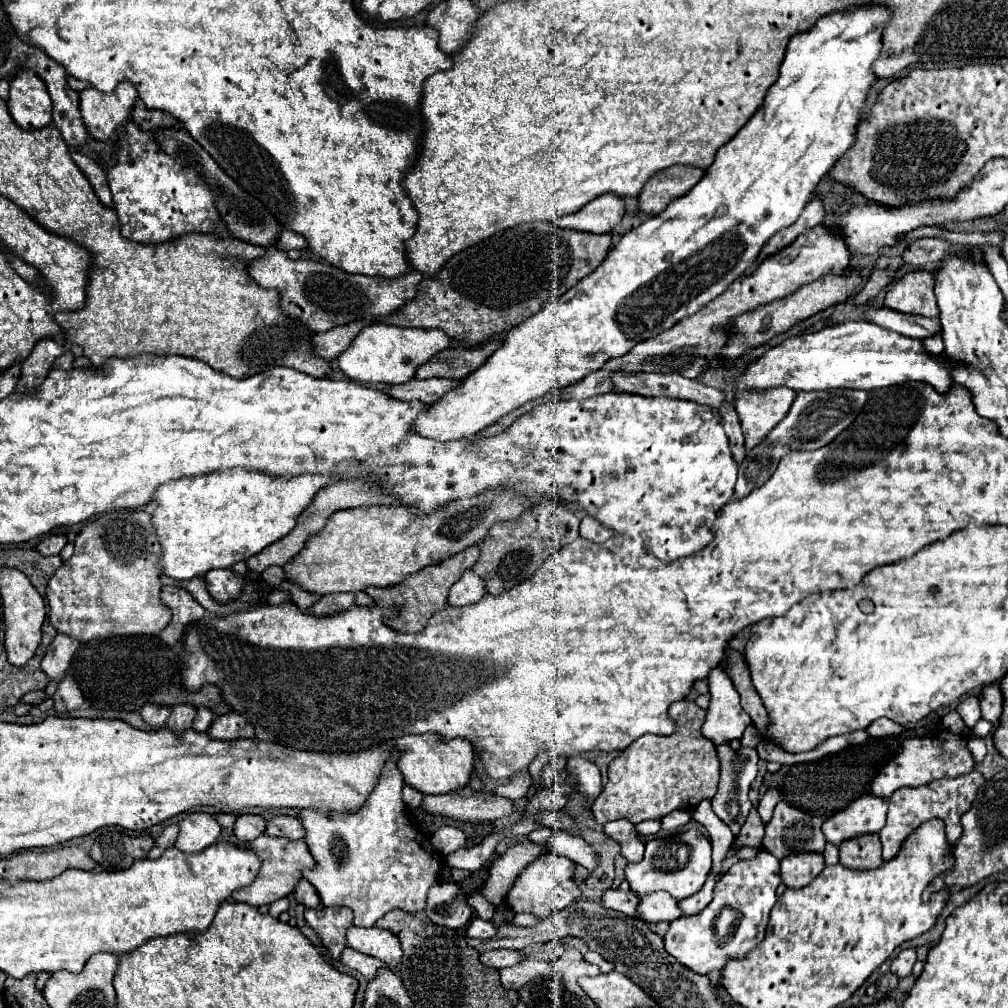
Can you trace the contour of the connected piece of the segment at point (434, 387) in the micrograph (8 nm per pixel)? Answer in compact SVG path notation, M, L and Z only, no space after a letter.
M412 378L406 384L392 386L392 390L388 394L396 396L398 400L420 400L426 404L434 404L434 402L442 400L444 394L454 390L458 384L462 384L462 382L446 380L446 378L428 378L428 380Z

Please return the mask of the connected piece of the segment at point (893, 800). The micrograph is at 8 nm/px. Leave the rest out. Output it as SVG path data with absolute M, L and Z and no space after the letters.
M970 772L970 774L964 774L964 776L952 778L952 780L948 780L948 778L934 780L934 782L928 782L924 786L920 786L920 788L900 788L900 792L894 792L888 800L890 810L888 810L886 826L880 830L884 860L892 860L898 854L898 850L900 850L902 842L906 840L906 836L930 818L942 818L944 820L948 842L950 842L950 846L954 846L956 840L962 834L960 816L970 810L970 806L972 806L972 802L974 802L974 798L976 798L982 784L984 784L982 774Z

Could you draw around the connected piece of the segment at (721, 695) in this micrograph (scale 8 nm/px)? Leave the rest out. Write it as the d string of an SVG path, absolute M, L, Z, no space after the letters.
M716 666L706 680L712 700L708 706L706 722L702 726L704 736L710 738L714 744L742 738L744 730L752 724L752 720L744 712L740 704L740 694L736 692L732 680L720 666Z

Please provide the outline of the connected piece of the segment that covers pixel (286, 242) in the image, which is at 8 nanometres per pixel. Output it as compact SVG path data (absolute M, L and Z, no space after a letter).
M284 230L282 236L278 238L276 246L280 250L292 250L292 248L298 248L298 250L304 250L308 246L308 242L304 242L304 236L300 236L298 232L292 232L292 230Z

